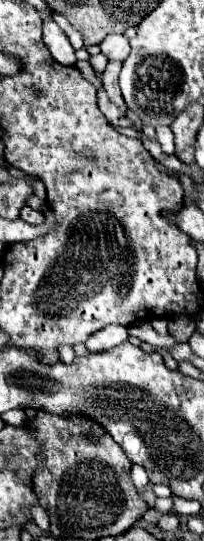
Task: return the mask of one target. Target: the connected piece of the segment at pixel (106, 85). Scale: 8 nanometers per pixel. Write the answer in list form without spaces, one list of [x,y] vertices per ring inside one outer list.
[[[109,63],[107,69],[105,69],[105,73],[103,73],[103,77],[101,77],[101,81],[103,81],[103,89],[105,89],[109,101],[115,103],[121,113],[127,113],[125,101],[123,101],[123,97],[121,97],[119,85],[117,85],[117,75],[119,75],[119,71],[121,71],[121,63]]]

